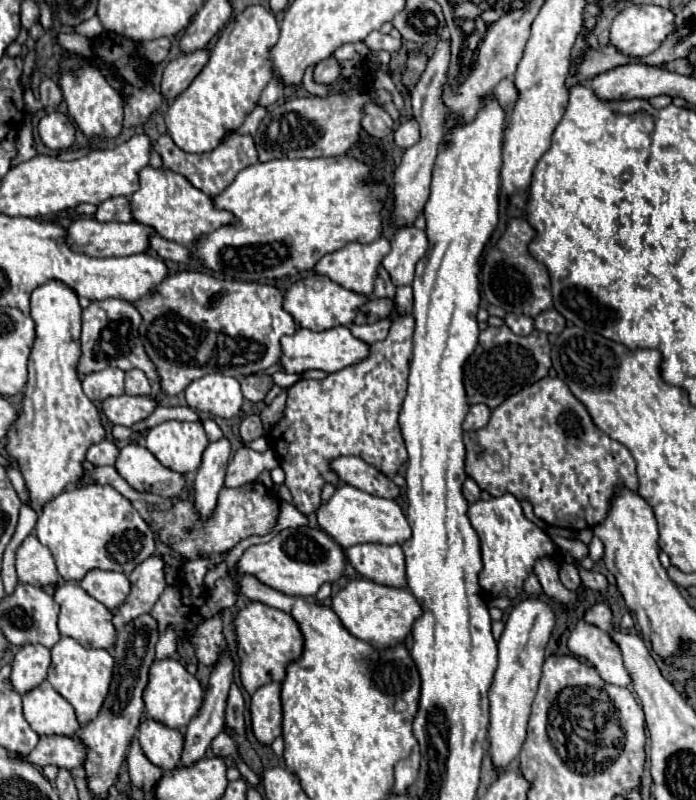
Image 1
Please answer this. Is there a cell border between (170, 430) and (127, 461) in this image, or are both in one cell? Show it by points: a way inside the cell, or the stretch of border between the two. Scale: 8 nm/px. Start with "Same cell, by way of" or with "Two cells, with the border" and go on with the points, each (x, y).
Two cells, with the border (144, 444), (161, 462), (161, 465), (171, 469), (171, 471), (175, 471), (175, 473), (186, 475), (188, 478)

